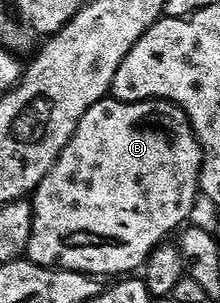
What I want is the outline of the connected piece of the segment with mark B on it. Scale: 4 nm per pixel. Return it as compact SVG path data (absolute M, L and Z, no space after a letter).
M115 98L100 100L94 106L90 106L90 110L86 110L82 122L78 122L78 130L74 130L74 138L70 138L66 150L62 150L58 162L52 167L50 174L46 174L46 178L42 178L42 182L36 187L36 191L31 197L34 226L30 234L27 259L43 268L61 268L67 272L81 272L97 278L105 278L104 276L120 278L125 274L135 273L132 272L135 268L136 271L143 269L148 255L165 243L171 237L168 235L172 231L175 233L177 229L191 221L188 219L191 218L192 211L196 208L196 196L198 200L201 195L200 171L203 161L204 155L192 129L192 123L188 121L187 114L177 104L172 104L169 100L144 100L141 104L127 104Z

